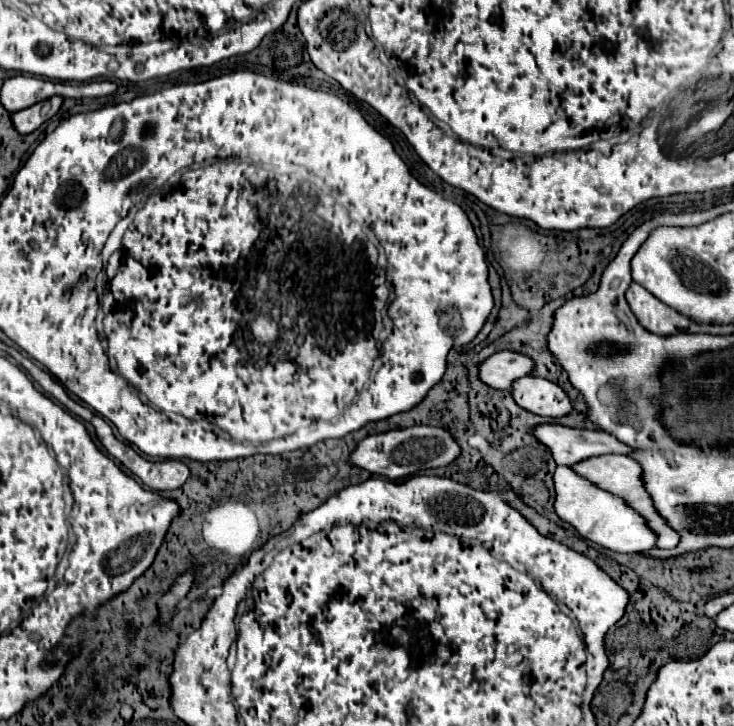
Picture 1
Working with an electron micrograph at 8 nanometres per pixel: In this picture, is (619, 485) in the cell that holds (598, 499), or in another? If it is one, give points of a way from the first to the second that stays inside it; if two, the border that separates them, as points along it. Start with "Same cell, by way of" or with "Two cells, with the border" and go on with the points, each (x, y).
Two cells, with the border (572, 470), (580, 477), (586, 478), (595, 486), (601, 488), (601, 490), (606, 490), (622, 498), (633, 510), (641, 513), (643, 517)

